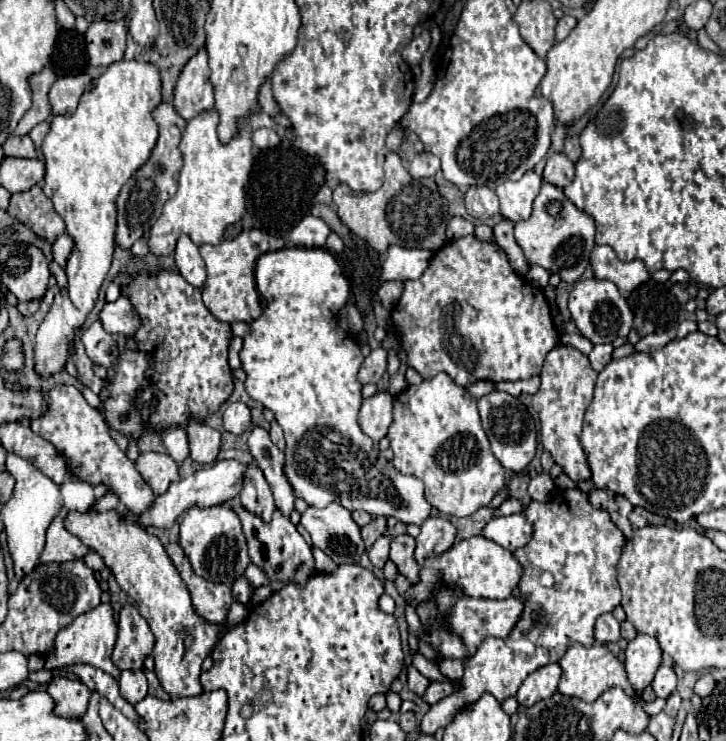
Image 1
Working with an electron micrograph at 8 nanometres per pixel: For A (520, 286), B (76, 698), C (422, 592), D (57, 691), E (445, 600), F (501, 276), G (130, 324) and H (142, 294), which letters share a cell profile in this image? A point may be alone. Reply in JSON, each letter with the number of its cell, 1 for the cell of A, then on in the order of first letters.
{"A":1,"B":2,"C":3,"D":2,"E":3,"F":1,"G":4,"H":5}

